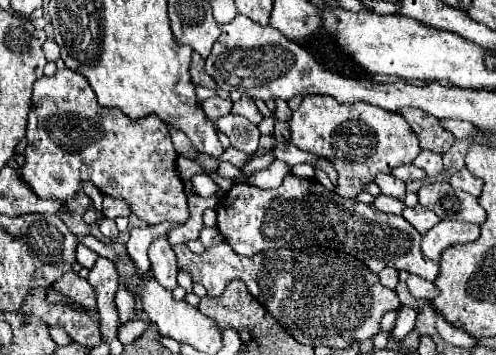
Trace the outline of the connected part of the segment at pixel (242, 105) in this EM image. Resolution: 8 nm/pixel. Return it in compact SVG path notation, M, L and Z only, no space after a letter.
M246 96L240 98L238 102L234 102L234 106L232 106L232 114L240 114L240 116L248 118L252 124L260 124L262 118L264 118L264 116L258 112L254 100L252 100L252 98L246 98Z

